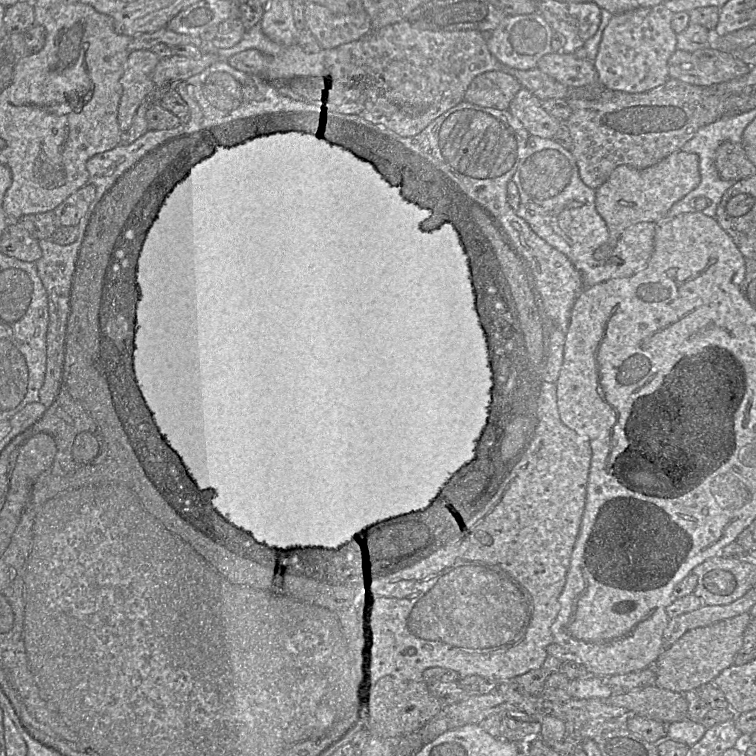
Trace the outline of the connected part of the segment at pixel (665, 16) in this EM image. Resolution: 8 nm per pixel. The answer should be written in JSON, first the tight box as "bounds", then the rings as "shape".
{"bounds":[593,4,677,93],"shape":[[[659,4],[613,15],[605,27],[593,65],[597,84],[626,93],[642,93],[669,79],[668,61],[677,50],[677,34],[671,27],[673,12]]]}

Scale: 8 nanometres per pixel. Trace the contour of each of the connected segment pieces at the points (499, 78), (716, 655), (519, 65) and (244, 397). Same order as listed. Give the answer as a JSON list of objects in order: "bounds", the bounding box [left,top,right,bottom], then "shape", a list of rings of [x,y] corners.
[{"bounds":[464,71,521,110],"shape":[[[487,71],[470,82],[464,101],[485,108],[508,110],[511,101],[521,88],[519,82],[507,73]]]},{"bounds":[653,613,751,693],"shape":[[[743,613],[686,632],[669,648],[665,648],[654,663],[653,667],[657,675],[656,686],[686,693],[713,682],[724,669],[734,664],[735,656],[743,645],[744,631],[751,622],[750,613]]]},{"bounds":[485,12,553,69],"shape":[[[538,12],[523,15],[506,15],[502,22],[490,33],[485,34],[490,53],[502,64],[519,69],[535,68],[538,61],[552,51],[550,41],[553,29]]]},{"bounds":[134,132,492,548],"shape":[[[289,132],[289,133],[277,133],[277,134],[273,134],[273,135],[270,135],[270,136],[264,136],[264,137],[260,137],[260,138],[256,138],[256,139],[254,139],[254,140],[251,140],[251,141],[248,141],[248,142],[245,142],[245,143],[243,143],[243,144],[240,144],[240,145],[237,145],[237,146],[234,146],[234,147],[232,147],[232,148],[225,148],[225,147],[219,147],[219,148],[218,148],[218,149],[217,149],[217,150],[216,150],[216,152],[215,152],[215,153],[214,153],[214,155],[213,155],[213,156],[212,156],[212,157],[210,157],[210,158],[208,158],[208,159],[205,159],[205,160],[203,160],[203,161],[202,161],[202,162],[200,162],[200,163],[198,163],[198,164],[197,164],[197,165],[195,165],[195,166],[194,166],[194,167],[193,167],[193,168],[192,168],[192,169],[191,169],[191,171],[190,171],[190,173],[189,173],[189,175],[188,175],[188,176],[187,176],[187,178],[186,178],[186,179],[185,179],[185,180],[184,180],[184,181],[182,181],[182,182],[181,182],[181,183],[179,183],[179,184],[178,184],[178,185],[177,185],[177,186],[176,186],[176,187],[175,187],[175,188],[174,188],[174,190],[173,190],[173,191],[172,191],[172,193],[171,193],[171,194],[170,194],[170,195],[169,195],[169,196],[168,196],[168,197],[167,197],[167,199],[166,199],[166,201],[165,201],[165,203],[164,203],[164,204],[163,204],[163,206],[162,206],[162,208],[161,208],[161,210],[160,210],[160,212],[159,212],[159,215],[158,215],[158,218],[157,218],[157,220],[156,220],[156,221],[155,221],[155,223],[154,223],[154,224],[153,224],[153,226],[152,226],[152,228],[151,228],[151,229],[150,229],[150,231],[149,231],[149,233],[148,233],[148,235],[147,235],[147,238],[146,238],[146,240],[145,240],[145,243],[144,243],[144,246],[143,246],[143,249],[142,249],[142,251],[141,251],[141,255],[140,255],[140,257],[139,257],[139,262],[138,262],[138,274],[137,274],[137,279],[138,279],[138,282],[139,282],[139,284],[140,284],[140,287],[141,287],[141,299],[140,299],[140,301],[139,301],[139,303],[138,303],[138,307],[137,307],[137,332],[136,332],[136,337],[135,337],[135,352],[134,352],[134,371],[135,371],[135,377],[136,377],[136,382],[137,382],[137,384],[138,384],[138,387],[139,387],[139,390],[140,390],[140,391],[141,391],[141,394],[142,394],[142,396],[143,396],[143,398],[144,398],[144,400],[145,400],[145,403],[146,403],[146,405],[147,405],[147,407],[148,407],[148,408],[149,408],[149,410],[150,410],[150,411],[151,411],[151,412],[152,412],[152,415],[153,415],[153,418],[154,418],[154,420],[155,420],[155,423],[156,423],[156,425],[157,425],[157,426],[158,426],[158,428],[159,428],[159,430],[160,430],[160,432],[161,432],[161,433],[162,433],[162,434],[163,434],[163,435],[164,435],[164,437],[165,437],[165,438],[166,438],[166,440],[167,440],[167,442],[168,442],[168,444],[169,444],[169,445],[170,445],[170,447],[171,447],[171,448],[172,448],[172,449],[173,449],[173,450],[174,450],[174,451],[175,451],[175,452],[176,452],[176,453],[177,453],[177,454],[178,454],[178,455],[179,455],[179,457],[180,457],[180,458],[181,458],[181,460],[182,460],[182,462],[183,462],[183,463],[184,463],[184,465],[185,465],[185,466],[186,466],[186,468],[187,468],[187,469],[188,469],[188,472],[189,472],[189,473],[190,473],[190,475],[191,475],[191,476],[192,476],[192,478],[193,478],[193,479],[194,479],[194,481],[195,481],[195,482],[196,482],[196,484],[197,484],[197,486],[198,486],[198,488],[199,488],[199,489],[201,489],[201,490],[203,490],[203,489],[207,489],[207,488],[210,488],[210,489],[213,489],[213,490],[214,490],[214,491],[215,491],[215,496],[214,496],[214,498],[213,498],[213,499],[212,499],[212,502],[211,502],[211,503],[212,503],[212,506],[213,506],[213,507],[214,507],[214,508],[215,508],[215,509],[216,509],[216,510],[217,510],[217,512],[218,512],[218,513],[220,513],[220,514],[221,514],[221,515],[222,515],[222,516],[223,516],[223,517],[224,517],[224,518],[225,518],[225,519],[226,519],[226,520],[228,520],[228,521],[229,521],[229,522],[230,522],[230,523],[232,523],[232,524],[233,524],[233,525],[234,525],[234,526],[236,526],[236,527],[237,527],[237,528],[240,528],[240,529],[242,529],[242,530],[244,530],[244,531],[247,531],[247,532],[249,532],[249,533],[250,533],[250,534],[251,534],[251,535],[252,535],[252,536],[253,536],[253,537],[254,537],[254,538],[255,538],[255,539],[256,539],[256,540],[257,540],[257,541],[258,541],[258,542],[260,542],[260,543],[263,543],[263,544],[266,544],[266,545],[268,545],[268,546],[271,546],[271,547],[276,547],[276,548],[288,548],[288,547],[298,547],[298,546],[302,546],[302,547],[305,547],[305,546],[318,546],[318,547],[324,547],[324,548],[337,548],[337,547],[339,547],[339,546],[341,546],[341,545],[343,545],[343,544],[344,544],[344,543],[346,543],[346,542],[348,542],[348,541],[349,541],[349,540],[351,540],[351,539],[352,539],[352,538],[353,538],[353,537],[355,537],[355,536],[356,536],[356,535],[358,535],[358,534],[360,534],[360,533],[362,533],[362,532],[363,532],[363,531],[365,531],[365,530],[367,530],[367,529],[369,529],[369,528],[371,528],[371,527],[373,527],[373,526],[375,526],[375,525],[377,525],[377,524],[379,524],[379,523],[381,523],[381,520],[387,520],[387,519],[389,519],[389,518],[392,518],[392,517],[396,517],[396,516],[399,516],[399,515],[402,515],[402,514],[406,514],[406,513],[409,513],[409,512],[412,512],[412,511],[416,511],[416,510],[420,510],[420,509],[423,509],[423,508],[425,508],[425,507],[427,507],[427,506],[428,506],[428,505],[429,505],[429,503],[430,503],[430,502],[431,502],[431,501],[432,501],[432,499],[433,499],[433,498],[434,498],[434,497],[435,497],[435,496],[436,496],[436,495],[437,495],[437,494],[438,494],[438,493],[439,493],[439,491],[440,491],[440,490],[441,490],[441,488],[442,488],[442,487],[443,487],[443,485],[444,485],[444,484],[445,484],[445,483],[446,483],[446,482],[447,482],[447,481],[448,481],[448,480],[449,480],[449,479],[450,479],[450,478],[451,478],[451,476],[452,476],[452,475],[453,475],[453,474],[454,474],[454,473],[455,473],[455,472],[456,472],[456,471],[457,471],[457,470],[458,470],[458,469],[459,469],[459,468],[460,468],[460,467],[462,467],[462,466],[463,466],[463,465],[464,465],[464,464],[465,464],[465,463],[467,463],[467,462],[469,462],[469,461],[470,461],[470,460],[471,460],[471,459],[472,459],[472,457],[473,457],[473,456],[474,456],[474,454],[475,454],[475,449],[476,449],[476,445],[477,445],[477,442],[478,442],[478,439],[479,439],[479,436],[480,436],[480,433],[481,433],[481,431],[482,431],[482,429],[483,429],[483,427],[484,427],[484,426],[485,426],[485,424],[486,424],[486,419],[487,419],[487,414],[488,414],[488,407],[489,407],[489,405],[490,405],[490,402],[491,402],[491,387],[492,387],[492,377],[491,377],[491,371],[490,371],[490,368],[489,368],[489,363],[488,363],[488,352],[487,352],[487,346],[486,346],[486,340],[485,340],[485,337],[484,337],[484,334],[483,334],[483,330],[482,330],[482,328],[481,328],[481,325],[480,325],[480,322],[479,322],[479,318],[478,318],[478,315],[477,315],[477,312],[476,312],[476,309],[475,309],[475,302],[474,302],[474,295],[473,295],[473,291],[472,291],[472,285],[471,285],[471,281],[470,281],[470,271],[469,271],[469,266],[468,266],[468,260],[467,260],[467,256],[466,256],[466,254],[465,254],[465,252],[464,252],[464,250],[463,250],[463,248],[462,248],[462,246],[461,246],[461,243],[460,243],[460,240],[459,240],[459,236],[458,236],[458,234],[457,234],[457,232],[456,232],[456,230],[455,230],[455,228],[454,228],[454,227],[453,227],[453,226],[452,226],[452,225],[451,225],[451,224],[450,224],[450,223],[445,223],[445,224],[443,224],[443,225],[442,225],[442,226],[441,226],[441,227],[440,227],[440,228],[439,228],[439,229],[437,229],[437,230],[433,230],[433,231],[431,231],[431,232],[425,232],[425,231],[422,231],[422,230],[421,230],[421,228],[420,228],[420,224],[421,224],[421,222],[422,222],[422,221],[423,221],[423,220],[425,220],[425,219],[426,219],[426,218],[428,218],[428,217],[429,217],[429,216],[430,216],[430,215],[431,215],[431,214],[432,214],[432,211],[431,211],[431,210],[430,210],[430,209],[425,209],[425,208],[420,208],[420,207],[418,207],[418,206],[417,206],[417,205],[415,205],[415,204],[413,204],[413,203],[411,203],[411,202],[409,202],[409,201],[406,201],[406,200],[405,200],[405,199],[404,199],[404,198],[403,198],[403,197],[402,197],[402,196],[401,196],[401,194],[400,194],[400,190],[399,190],[399,188],[397,188],[397,187],[396,187],[396,186],[391,186],[391,185],[390,185],[390,184],[389,184],[389,183],[388,183],[388,182],[387,182],[387,181],[386,181],[386,180],[385,180],[385,179],[384,179],[384,178],[383,178],[383,177],[382,177],[382,176],[381,176],[381,175],[380,175],[380,174],[379,174],[379,173],[378,173],[378,172],[377,172],[377,171],[376,171],[376,170],[375,170],[375,169],[374,169],[374,167],[373,167],[373,166],[372,166],[372,165],[371,165],[371,164],[370,164],[370,163],[368,163],[368,162],[365,162],[365,161],[361,161],[361,160],[359,160],[359,159],[357,159],[357,158],[356,158],[356,157],[355,157],[355,156],[354,156],[354,155],[353,155],[353,154],[352,154],[352,153],[350,153],[350,152],[349,152],[349,151],[347,151],[347,150],[345,150],[345,149],[343,149],[343,148],[340,148],[340,147],[337,147],[337,146],[335,146],[335,145],[332,145],[332,144],[330,144],[330,143],[328,143],[328,142],[327,142],[327,141],[325,141],[325,140],[323,140],[323,139],[320,139],[320,138],[317,138],[317,137],[316,137],[316,136],[314,136],[314,135],[310,135],[310,134],[305,134],[305,133],[299,133],[299,132]]]}]

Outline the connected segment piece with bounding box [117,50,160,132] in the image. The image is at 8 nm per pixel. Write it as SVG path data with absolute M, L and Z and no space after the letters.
M150 50L130 52L121 77L122 95L117 113L121 132L130 127L139 106L154 89L152 74L159 61Z

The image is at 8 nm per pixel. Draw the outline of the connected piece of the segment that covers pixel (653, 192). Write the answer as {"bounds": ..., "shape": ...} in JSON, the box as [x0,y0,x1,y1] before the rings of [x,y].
{"bounds":[595,150,699,231],"shape":[[[680,150],[644,169],[627,165],[616,167],[608,179],[595,190],[595,207],[610,231],[623,231],[641,222],[658,223],[675,203],[699,183],[699,157],[695,153]]]}

